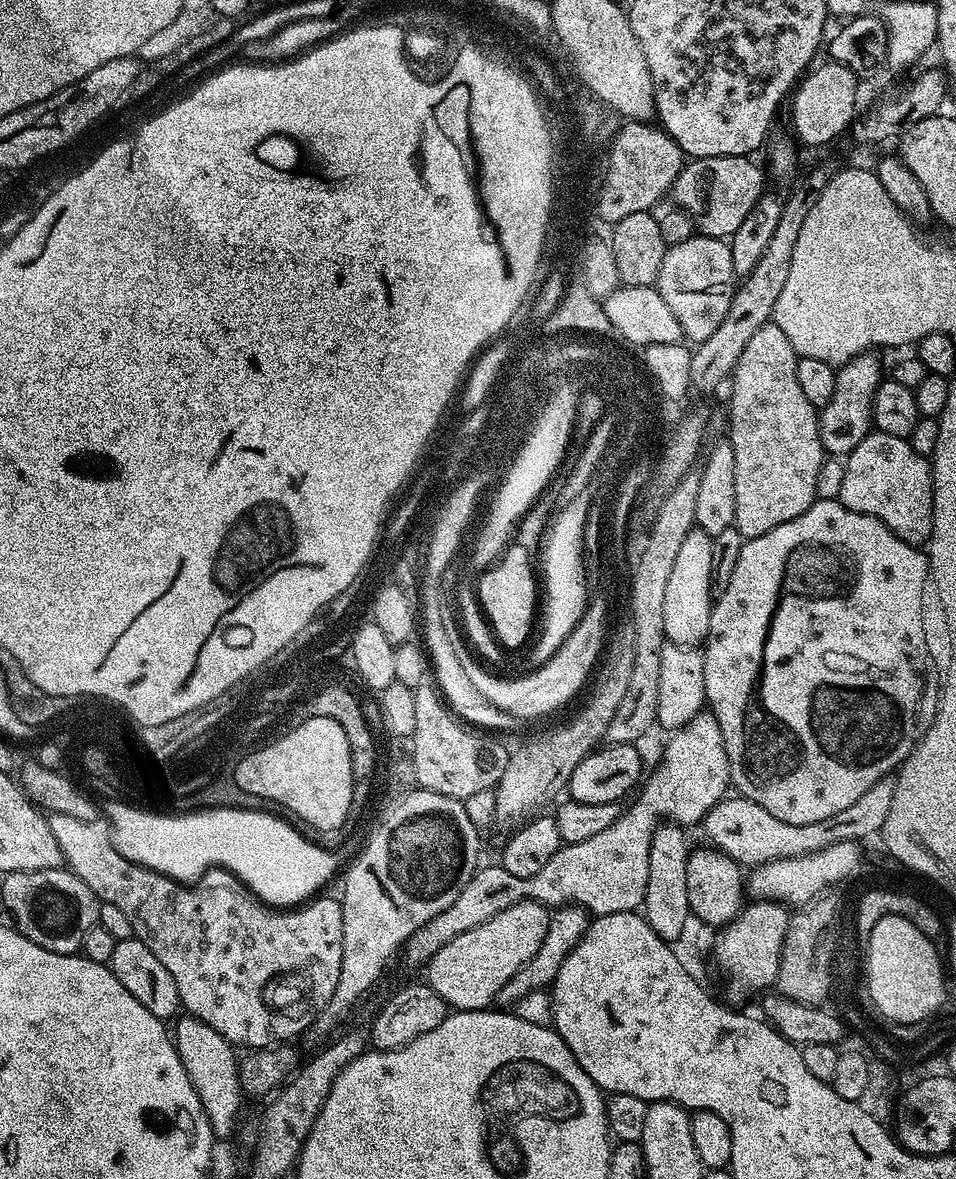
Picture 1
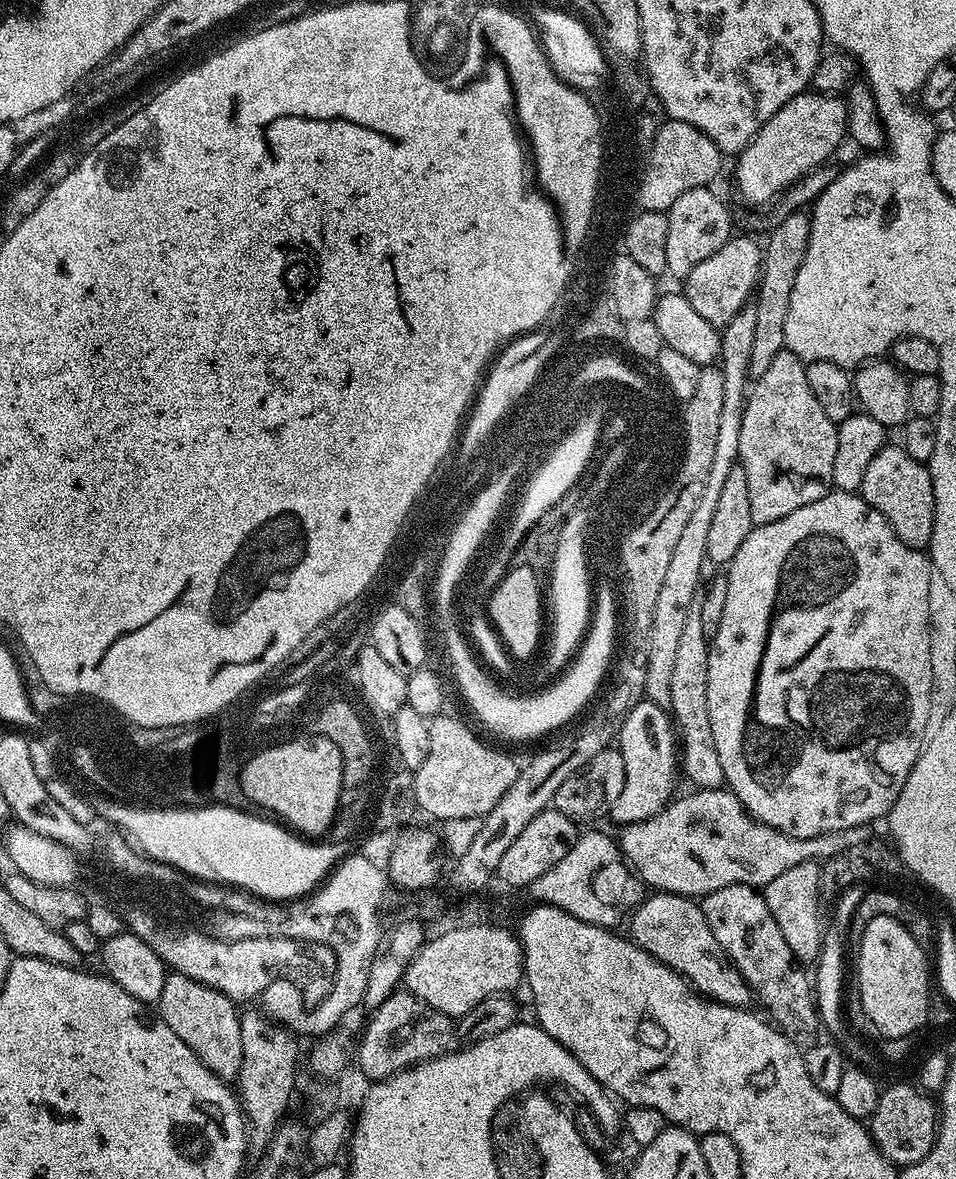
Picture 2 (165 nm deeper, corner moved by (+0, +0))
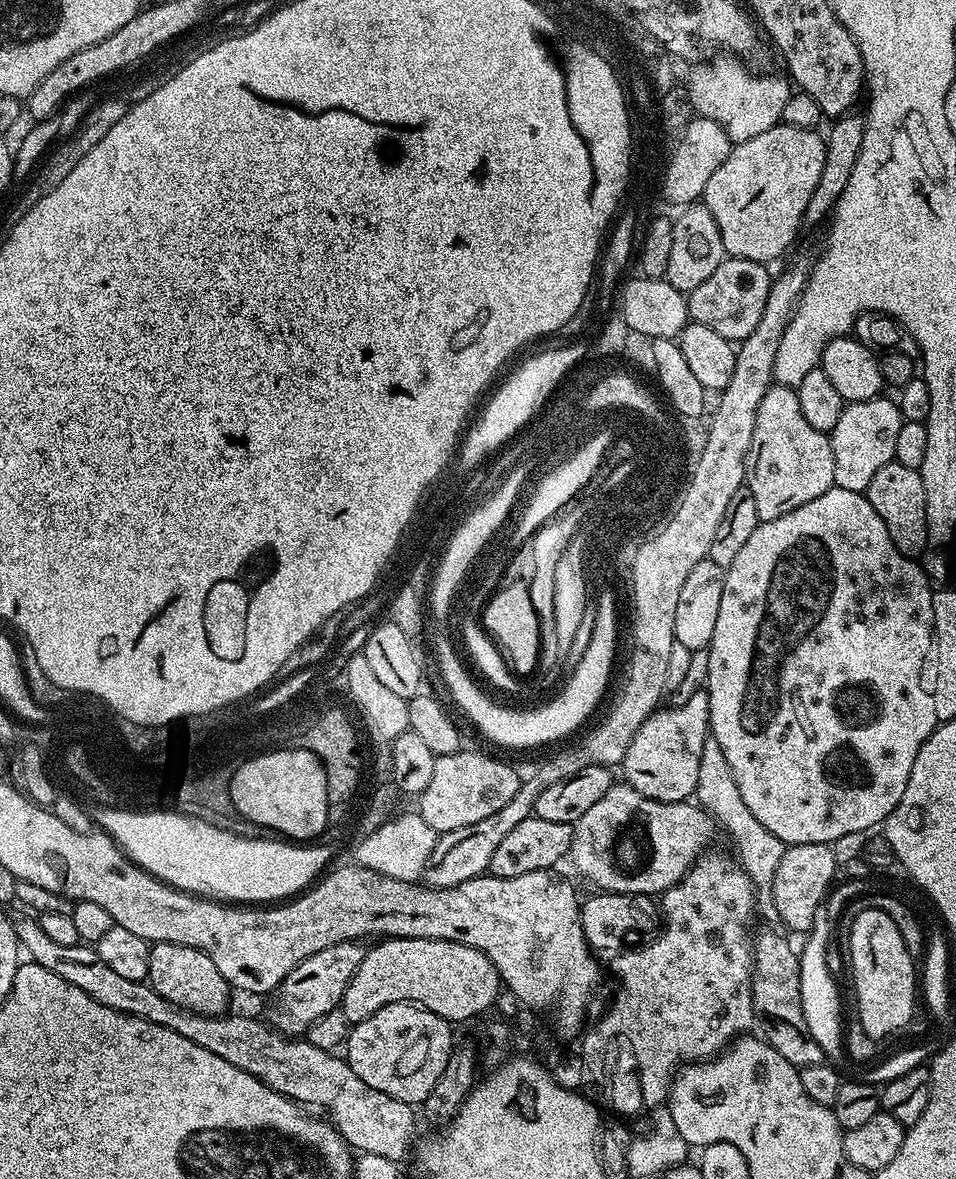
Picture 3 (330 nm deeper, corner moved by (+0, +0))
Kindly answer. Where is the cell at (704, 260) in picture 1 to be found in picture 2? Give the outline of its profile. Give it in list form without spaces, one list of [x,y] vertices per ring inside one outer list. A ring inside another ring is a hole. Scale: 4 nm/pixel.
[[[733,235],[728,243],[718,250],[718,254],[710,254],[706,262],[698,262],[690,274],[683,277],[682,294],[706,318],[706,322],[717,326],[723,326],[730,322],[749,303],[750,297],[755,293],[760,278],[760,266],[762,263],[762,248],[755,244],[748,236]]]

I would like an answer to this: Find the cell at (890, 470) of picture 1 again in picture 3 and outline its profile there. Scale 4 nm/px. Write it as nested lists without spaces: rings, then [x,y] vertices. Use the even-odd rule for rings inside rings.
[[[890,463],[882,466],[878,474],[870,482],[866,493],[870,506],[878,510],[878,518],[886,522],[886,530],[890,530],[890,542],[903,556],[923,557],[928,548],[928,523],[926,522],[926,486],[922,486],[922,478],[917,469]]]

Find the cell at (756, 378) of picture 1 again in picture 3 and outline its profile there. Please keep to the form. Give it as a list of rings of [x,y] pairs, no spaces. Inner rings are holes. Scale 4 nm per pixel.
[[[773,383],[766,390],[766,398],[762,398],[754,422],[754,438],[750,442],[744,479],[750,494],[754,494],[760,520],[782,518],[782,514],[798,510],[798,506],[834,487],[834,450],[829,433],[814,430],[814,426],[806,422],[794,388]]]

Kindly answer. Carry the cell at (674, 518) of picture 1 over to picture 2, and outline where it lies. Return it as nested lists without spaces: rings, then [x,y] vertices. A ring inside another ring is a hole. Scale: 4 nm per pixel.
[[[807,211],[795,212],[782,218],[782,222],[778,222],[776,227],[767,233],[768,245],[765,243],[762,248],[760,278],[754,293],[757,314],[748,368],[749,381],[755,382],[762,378],[762,373],[770,367],[770,362],[774,362],[779,352],[785,351],[786,313],[790,310],[790,293],[794,290],[794,278],[798,278],[802,258],[806,258],[811,225],[812,217]]]

